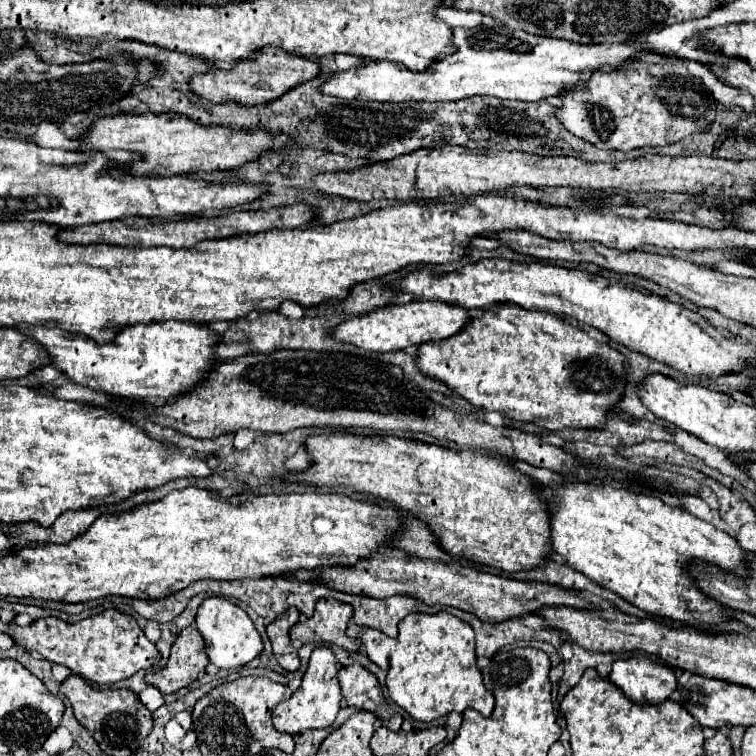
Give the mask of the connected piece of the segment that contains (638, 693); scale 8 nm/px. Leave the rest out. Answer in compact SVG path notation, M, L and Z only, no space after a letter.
M644 655L614 661L608 679L624 689L628 699L640 705L658 705L660 701L670 699L672 691L678 687L672 667Z

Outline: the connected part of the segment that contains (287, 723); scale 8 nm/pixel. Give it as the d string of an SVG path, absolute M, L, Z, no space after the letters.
M316 647L310 655L310 663L302 677L302 685L292 693L290 699L274 707L272 723L278 731L284 731L288 735L296 735L306 729L324 729L334 723L340 711L340 701L342 701L342 695L340 695L340 685L338 685L336 657L328 647Z

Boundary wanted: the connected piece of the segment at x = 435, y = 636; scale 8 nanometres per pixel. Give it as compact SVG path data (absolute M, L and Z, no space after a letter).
M440 611L434 615L414 613L404 617L398 625L398 637L390 639L382 631L362 629L358 639L362 641L366 655L380 667L388 667L386 687L390 699L402 707L416 721L434 721L452 711L464 713L472 707L482 717L492 715L494 697L482 683L482 673L474 655L474 631L468 623L452 613Z

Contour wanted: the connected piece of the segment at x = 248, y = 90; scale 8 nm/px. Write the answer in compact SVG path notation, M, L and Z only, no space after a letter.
M268 47L256 53L256 59L250 61L238 61L230 71L224 69L214 69L204 75L196 75L190 81L190 87L196 95L212 101L212 103L228 103L234 101L238 105L262 105L262 103L272 103L290 89L318 77L320 73L320 63L310 61L306 57L290 55L282 49Z

